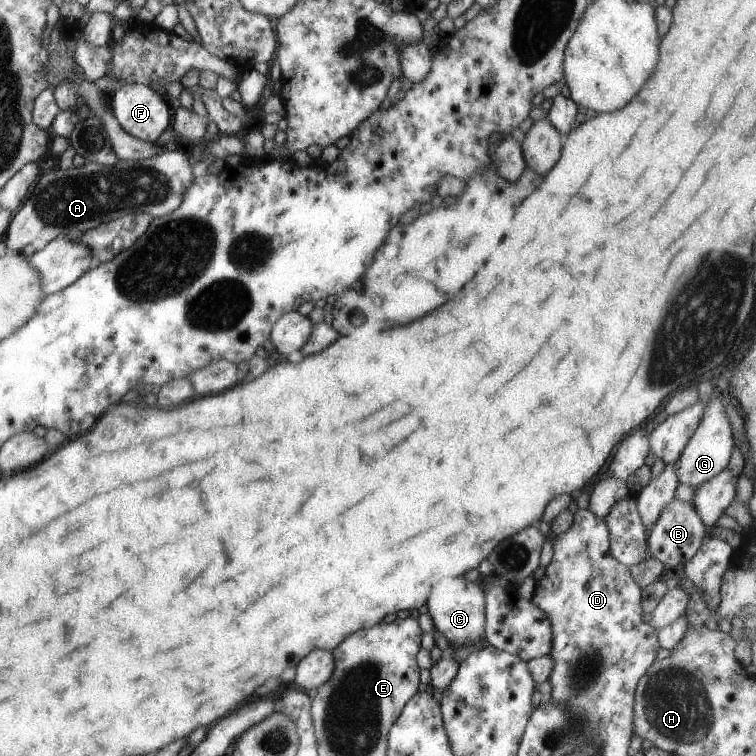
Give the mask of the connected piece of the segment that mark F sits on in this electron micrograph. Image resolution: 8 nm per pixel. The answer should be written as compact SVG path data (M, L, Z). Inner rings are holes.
M146 83L125 84L109 94L108 104L120 126L137 139L156 143L158 137L172 126L174 113L169 101L161 98L160 94Z

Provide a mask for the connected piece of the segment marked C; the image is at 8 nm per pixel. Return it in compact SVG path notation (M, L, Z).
M458 576L436 584L432 588L427 606L435 628L442 632L450 646L462 648L484 638L486 603L485 592L480 584L466 580L464 576Z

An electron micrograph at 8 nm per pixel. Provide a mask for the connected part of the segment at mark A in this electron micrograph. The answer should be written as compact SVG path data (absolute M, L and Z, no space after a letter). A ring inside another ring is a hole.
M170 151L139 161L119 159L112 166L86 161L82 166L50 170L42 174L28 199L13 215L2 239L8 251L21 253L34 240L51 241L58 235L79 237L99 224L129 213L146 213L152 218L172 212L184 198L195 177L188 156Z

